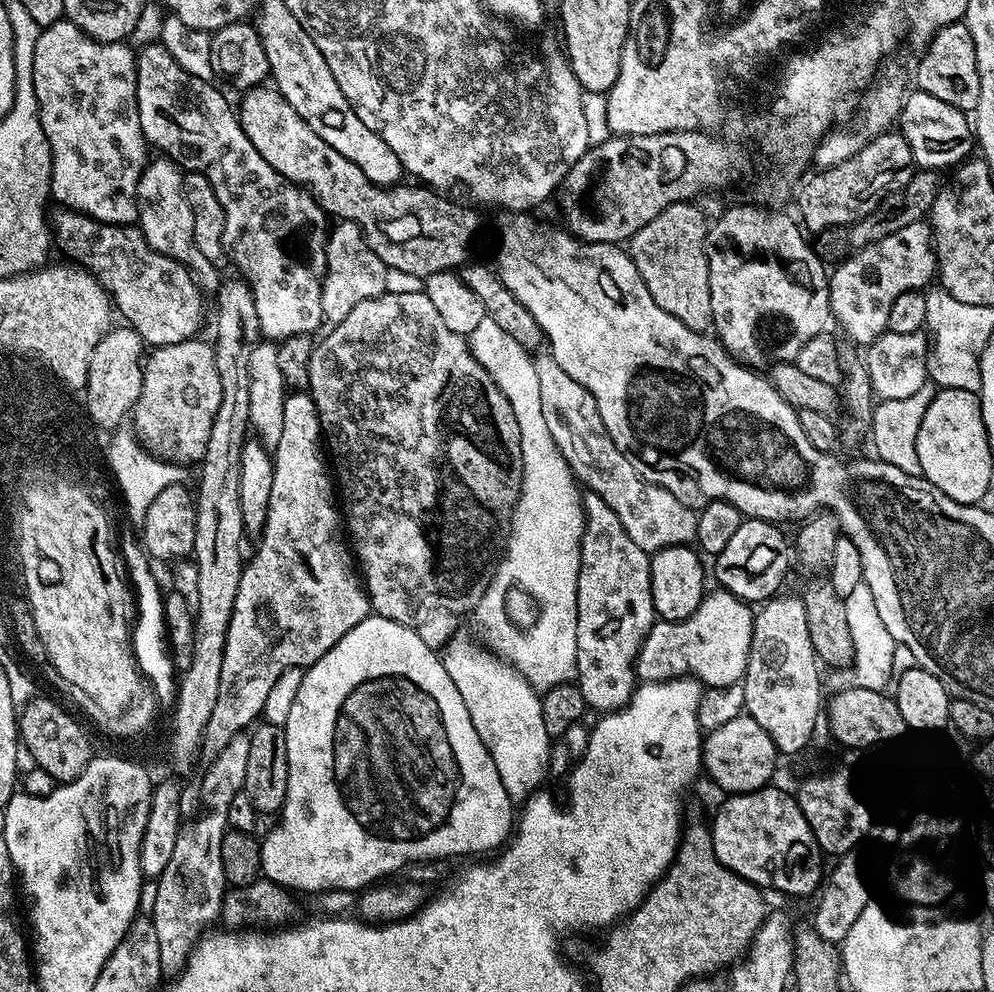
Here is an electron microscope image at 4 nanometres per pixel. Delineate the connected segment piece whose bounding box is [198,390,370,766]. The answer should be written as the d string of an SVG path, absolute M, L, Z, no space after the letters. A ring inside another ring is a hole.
M292 390L285 395L282 406L282 435L278 438L278 446L274 449L274 487L270 490L270 510L266 514L266 524L262 529L256 548L256 553L250 556L245 563L244 573L238 582L238 598L234 598L234 610L226 630L226 646L222 654L222 678L218 681L218 702L214 702L214 711L206 721L206 730L200 739L198 760L201 765L207 766L222 754L222 750L237 734L251 729L261 719L266 706L267 695L273 689L278 678L290 667L309 669L314 662L318 662L343 638L358 622L362 622L370 614L368 594L362 583L361 573L358 571L357 561L350 551L349 541L346 539L345 529L342 527L342 512L338 507L338 496L334 491L334 480L330 475L330 464L326 459L326 448L322 443L318 406L311 394L304 390Z

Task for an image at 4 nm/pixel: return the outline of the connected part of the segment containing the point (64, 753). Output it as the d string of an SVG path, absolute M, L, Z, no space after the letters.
M40 694L33 695L32 699L19 709L18 739L26 750L30 750L36 767L46 770L46 774L50 774L50 778L60 784L68 784L78 778L94 755L94 749L84 733L83 726L62 705L55 704L50 697Z

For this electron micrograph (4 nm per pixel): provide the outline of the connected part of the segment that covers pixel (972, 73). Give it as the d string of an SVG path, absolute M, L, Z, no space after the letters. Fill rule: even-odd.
M963 22L942 26L923 49L924 57L916 64L915 87L934 94L941 102L954 106L959 112L971 113L978 106L978 58L974 58L974 38Z

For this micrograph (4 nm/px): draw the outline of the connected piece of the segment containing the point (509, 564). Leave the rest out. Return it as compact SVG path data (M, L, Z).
M487 318L478 322L478 326L474 326L474 330L466 339L468 349L486 370L486 374L494 378L498 390L506 394L510 410L514 410L514 418L518 418L524 467L520 499L514 504L517 513L513 520L511 517L510 527L506 532L506 547L500 564L496 567L494 578L474 609L476 624L484 635L483 643L497 656L507 660L513 668L517 668L523 674L533 674L532 672L537 671L537 685L544 686L549 682L566 684L576 675L576 591L580 573L580 547L584 537L582 492L550 434L550 426L546 426L546 417L542 414L542 390L538 387L538 370L533 353L514 342L514 338L506 334L506 330L498 327L498 322Z

